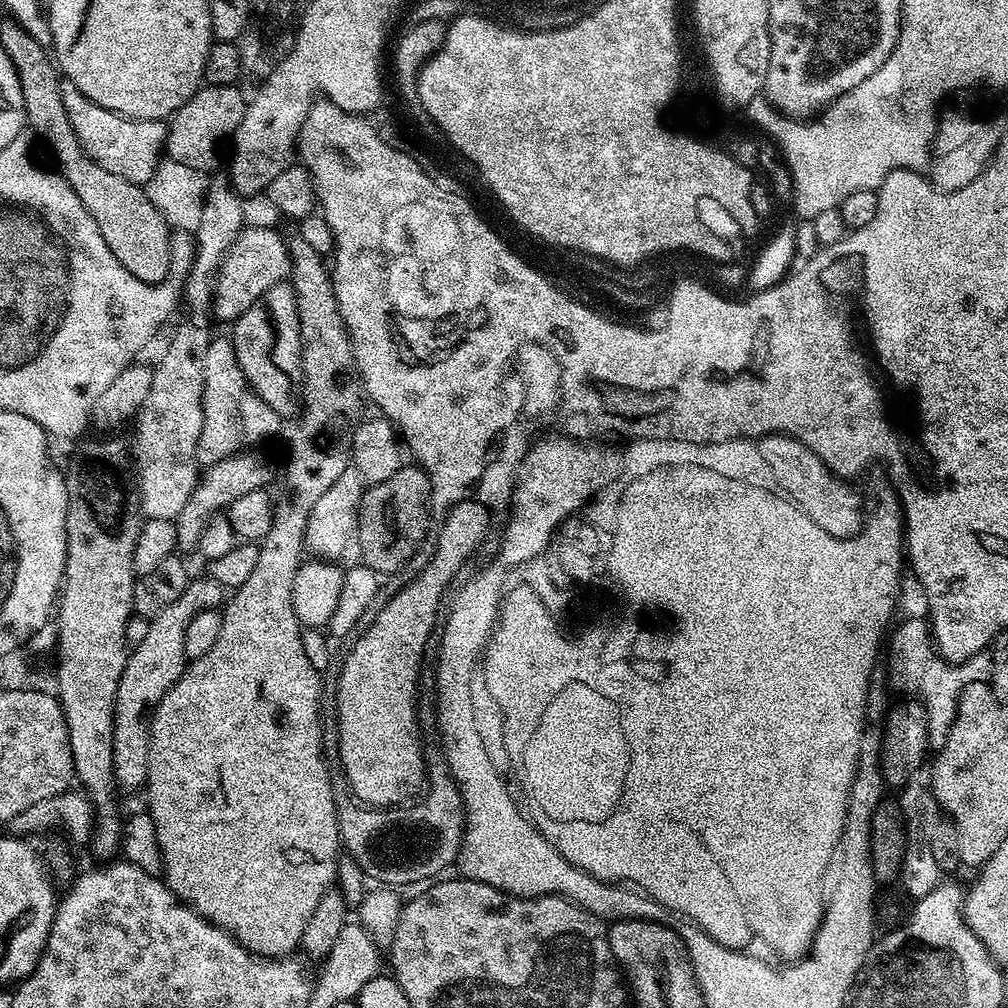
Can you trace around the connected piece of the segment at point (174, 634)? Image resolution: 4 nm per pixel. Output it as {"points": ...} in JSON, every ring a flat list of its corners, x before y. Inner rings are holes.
{"points":[[207,578,193,579,181,595,157,617,148,620,146,638,138,642,128,653,128,661,118,682,118,694,114,702,114,774,121,789,143,789,148,782,150,742,148,725,150,710,178,682,186,667,186,626,196,612,219,609,226,600,226,589]]}

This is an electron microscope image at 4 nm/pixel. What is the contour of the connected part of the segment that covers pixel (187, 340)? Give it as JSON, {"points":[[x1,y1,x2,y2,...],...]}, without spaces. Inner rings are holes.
{"points":[[196,312,177,326,160,365,155,365,152,371,150,394,146,394,146,402,142,402,134,417,136,441,130,444,130,456,138,477,142,512,150,520,166,518,175,521,196,488,196,447,204,421,202,362,210,339,209,313,205,312]]}

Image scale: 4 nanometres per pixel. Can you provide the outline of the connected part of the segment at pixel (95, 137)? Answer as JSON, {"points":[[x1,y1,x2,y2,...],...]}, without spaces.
{"points":[[61,79,60,85,66,114,70,114,70,126,74,126,74,134,78,134,78,142,82,142,86,154,90,154,102,170,110,170,110,174,118,174,118,178,126,178,135,184,146,185,162,160,168,124,162,120,132,120,129,116,120,116,90,102,90,98,86,98,86,94,69,80]]}

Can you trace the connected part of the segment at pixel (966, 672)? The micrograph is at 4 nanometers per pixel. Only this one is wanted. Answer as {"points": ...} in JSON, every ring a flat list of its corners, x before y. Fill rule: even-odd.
{"points":[[927,619,904,620,896,629,894,628,891,629,886,640,887,683,893,689,896,687,900,692,909,688,912,691,909,693,915,694,924,704,929,726,928,746,929,749,939,750,942,746,946,746,946,738,952,729,962,690,966,690,966,686,970,686,970,682,987,681,991,677,991,651,985,650,974,654,969,660,963,660,961,664,950,664,947,660,942,659,937,652]]}

